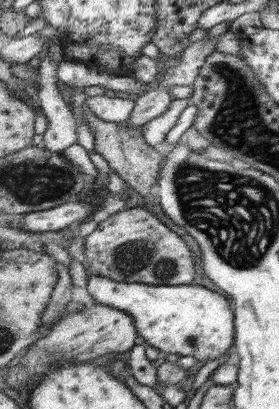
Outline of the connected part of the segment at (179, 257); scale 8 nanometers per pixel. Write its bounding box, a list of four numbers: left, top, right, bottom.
[85,206,196,286]

